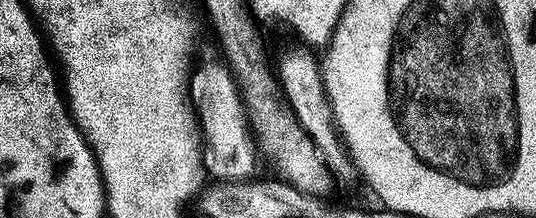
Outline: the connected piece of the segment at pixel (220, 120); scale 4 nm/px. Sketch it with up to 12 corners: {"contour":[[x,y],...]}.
{"contour":[[227,64],[191,70],[186,92],[202,165],[220,183],[248,176],[248,117]]}

